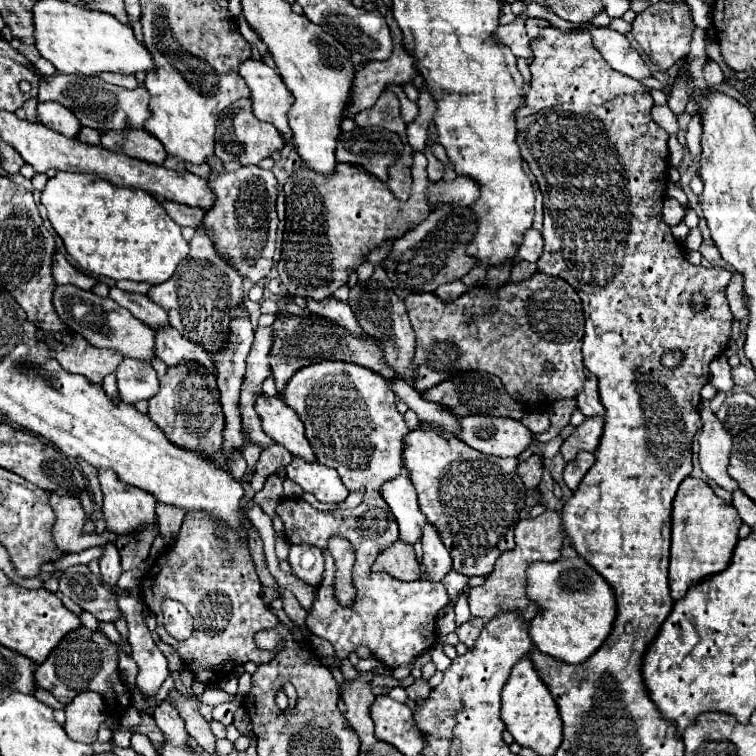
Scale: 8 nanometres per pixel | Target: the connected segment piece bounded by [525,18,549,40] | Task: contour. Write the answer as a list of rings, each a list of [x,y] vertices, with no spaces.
[[[527,18],[527,20],[525,20],[525,30],[527,30],[529,38],[531,38],[531,40],[535,40],[535,38],[537,38],[539,28],[541,28],[541,26],[547,26],[547,24],[549,24],[549,22],[547,22],[547,20],[543,20],[543,18]]]

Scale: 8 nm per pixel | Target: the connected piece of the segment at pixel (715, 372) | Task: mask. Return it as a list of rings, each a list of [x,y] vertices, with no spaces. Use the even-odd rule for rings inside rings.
[[[719,356],[711,364],[711,384],[719,392],[731,392],[733,390],[733,376],[731,376],[731,366],[727,362],[727,356]]]

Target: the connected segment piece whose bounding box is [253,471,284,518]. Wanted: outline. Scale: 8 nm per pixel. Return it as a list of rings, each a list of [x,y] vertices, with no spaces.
[[[278,471],[269,476],[264,484],[263,489],[257,492],[253,500],[261,506],[262,510],[273,518],[276,513],[275,509],[278,503],[284,498],[283,480]]]

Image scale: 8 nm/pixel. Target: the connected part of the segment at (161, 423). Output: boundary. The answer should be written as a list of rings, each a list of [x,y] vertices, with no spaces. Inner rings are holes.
[[[173,366],[167,376],[161,378],[159,392],[149,400],[149,418],[165,432],[165,436],[191,450],[203,450],[213,454],[221,448],[221,432],[225,430],[225,418],[219,402],[219,388],[211,374],[201,372],[195,366]]]

